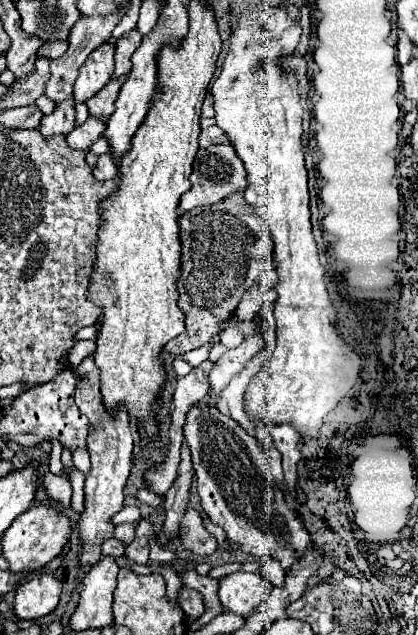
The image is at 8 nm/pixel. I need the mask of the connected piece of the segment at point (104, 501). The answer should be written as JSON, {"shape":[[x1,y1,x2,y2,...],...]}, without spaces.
{"shape":[[94,357,84,359,84,363,76,367,76,377,80,379,76,383,76,405,92,423,92,435,88,435,92,469,86,475,86,509,78,523,78,535,82,539,80,561,82,565,94,565,102,557,100,545,114,535,110,517,122,509,122,501,124,501,122,491,132,465,132,435,128,427,128,415,124,409,120,409,118,415,108,415,108,411,104,409,102,395,100,395,100,379,98,379,100,375,94,365]]}

